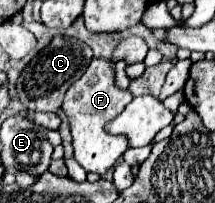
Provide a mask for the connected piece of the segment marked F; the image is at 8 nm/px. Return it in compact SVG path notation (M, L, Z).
M93 59L89 63L89 67L85 69L85 73L67 89L65 101L63 101L63 113L69 119L75 159L85 171L93 171L93 173L103 175L107 169L111 169L117 163L117 159L123 157L125 149L129 147L127 137L107 133L105 125L109 121L113 121L131 99L133 99L133 95L129 89L117 87L115 71L103 59Z

